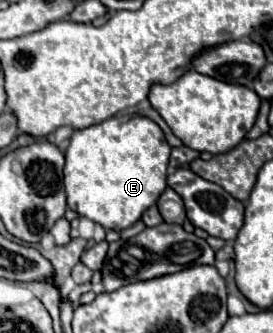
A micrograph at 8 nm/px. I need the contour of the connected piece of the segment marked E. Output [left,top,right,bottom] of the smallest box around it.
[65,115,171,231]

